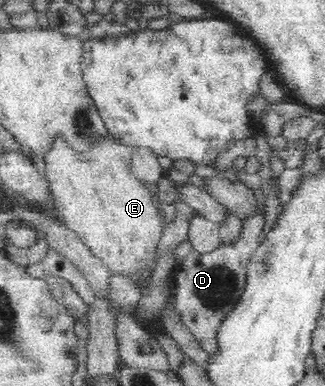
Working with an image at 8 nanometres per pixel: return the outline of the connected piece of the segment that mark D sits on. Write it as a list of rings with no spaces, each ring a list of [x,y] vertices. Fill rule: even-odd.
[[[260,188],[255,190],[259,213],[255,217],[243,219],[241,237],[237,245],[221,244],[217,249],[209,253],[199,253],[195,248],[183,262],[176,267],[174,272],[175,283],[175,308],[181,312],[183,321],[195,334],[195,338],[208,354],[216,349],[216,329],[220,321],[233,309],[241,293],[244,292],[246,282],[246,269],[254,252],[258,247],[258,238],[265,225],[265,201]]]

